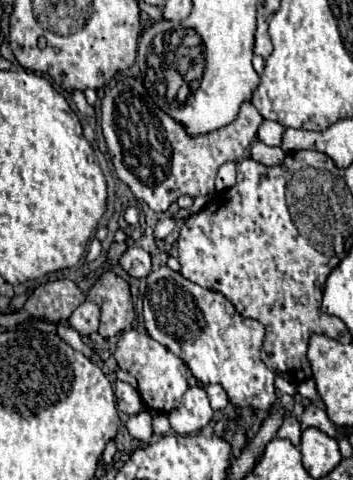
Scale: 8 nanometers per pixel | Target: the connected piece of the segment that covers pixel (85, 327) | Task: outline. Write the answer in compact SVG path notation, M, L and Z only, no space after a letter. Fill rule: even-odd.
M85 300L81 306L77 306L77 310L71 314L69 324L81 334L81 336L89 336L93 332L97 332L99 328L99 316L101 316L101 308L91 302Z

